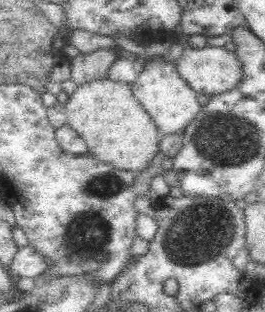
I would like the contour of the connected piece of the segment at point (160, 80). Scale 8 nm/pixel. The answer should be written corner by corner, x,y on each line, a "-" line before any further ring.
165,57
149,58
131,84
131,92
135,100
143,107
145,114
151,117
161,137
185,132
185,129
198,117
201,109
198,95
176,74
174,62
166,61

